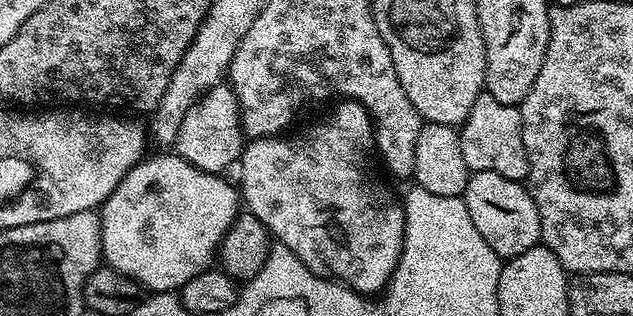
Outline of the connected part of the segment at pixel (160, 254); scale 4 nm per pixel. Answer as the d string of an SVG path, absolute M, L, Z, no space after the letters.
M175 153L151 155L135 164L101 204L101 254L111 270L131 277L146 292L177 293L191 277L199 277L214 266L223 237L237 220L239 191L225 177L207 173Z

